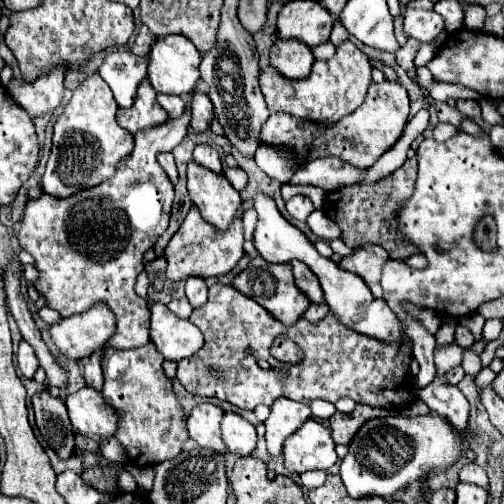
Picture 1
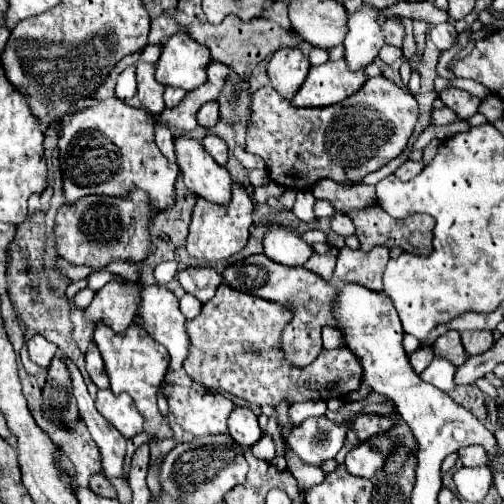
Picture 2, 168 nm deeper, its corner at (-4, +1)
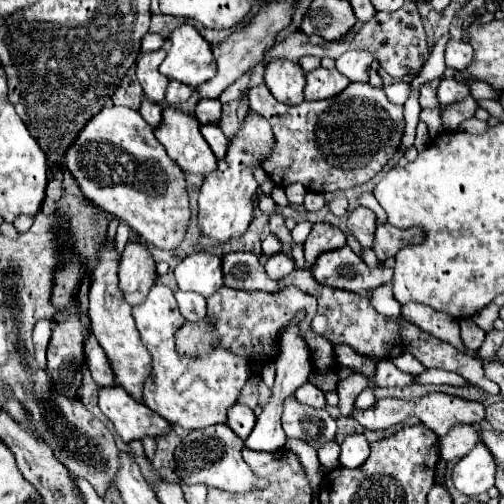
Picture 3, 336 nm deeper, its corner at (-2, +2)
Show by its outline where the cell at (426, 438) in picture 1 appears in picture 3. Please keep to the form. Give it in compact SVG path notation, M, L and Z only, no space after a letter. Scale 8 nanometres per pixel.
M347 437L341 443L341 455L339 455L339 463L341 467L347 469L355 469L359 465L363 465L369 457L369 445L365 441L365 437Z

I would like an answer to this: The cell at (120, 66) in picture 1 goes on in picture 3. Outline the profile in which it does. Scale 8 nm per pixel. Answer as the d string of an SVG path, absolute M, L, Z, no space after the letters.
M147 33L143 37L143 45L141 45L141 53L149 53L149 51L157 51L159 47L163 47L165 39L161 35L155 35L155 33Z

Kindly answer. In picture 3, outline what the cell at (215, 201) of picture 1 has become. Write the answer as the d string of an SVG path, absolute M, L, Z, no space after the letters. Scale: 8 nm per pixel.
M177 109L163 111L163 127L155 131L159 143L167 149L167 155L185 171L193 175L209 175L217 169L217 159L207 147L199 131L197 119Z

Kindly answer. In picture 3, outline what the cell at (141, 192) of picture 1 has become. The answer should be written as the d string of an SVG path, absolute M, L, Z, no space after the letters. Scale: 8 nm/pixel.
M271 1L271 3L267 3L267 5L261 7L261 11L251 19L249 25L245 25L243 29L237 29L225 41L221 41L219 45L215 45L213 47L213 57L217 61L217 75L213 79L201 83L195 89L195 93L199 95L199 99L219 99L219 95L231 83L235 83L243 73L247 73L249 69L253 69L263 59L263 51L267 47L271 47L271 43L275 43L275 35L283 27L287 27L291 23L291 13L293 13L293 3L291 1Z

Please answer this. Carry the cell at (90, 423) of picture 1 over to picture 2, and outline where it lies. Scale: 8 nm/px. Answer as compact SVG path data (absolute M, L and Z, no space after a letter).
M99 390L95 406L125 438L133 438L135 434L143 432L143 416L135 408L129 394L113 394L111 390Z

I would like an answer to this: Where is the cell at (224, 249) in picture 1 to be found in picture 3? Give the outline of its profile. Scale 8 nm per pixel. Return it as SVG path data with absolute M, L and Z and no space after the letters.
M249 113L245 117L245 125L237 133L237 137L231 141L227 155L217 163L215 175L207 175L207 179L201 185L197 225L199 225L199 231L201 231L203 237L225 243L229 239L241 237L247 231L247 227L253 219L251 195L259 187L255 177L253 177L253 169L269 153L271 143L273 143L271 125L263 117Z

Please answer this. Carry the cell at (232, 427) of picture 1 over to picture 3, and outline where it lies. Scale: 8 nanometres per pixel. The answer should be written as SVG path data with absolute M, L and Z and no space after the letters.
M235 403L227 409L227 425L233 429L233 433L239 439L247 439L255 427L255 415L247 405Z

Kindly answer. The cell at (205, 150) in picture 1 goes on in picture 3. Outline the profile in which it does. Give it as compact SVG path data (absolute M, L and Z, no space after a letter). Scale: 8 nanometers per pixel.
M201 125L201 133L205 137L205 141L209 143L211 151L215 153L217 159L223 159L225 157L225 151L229 147L229 139L223 135L221 127L219 125Z

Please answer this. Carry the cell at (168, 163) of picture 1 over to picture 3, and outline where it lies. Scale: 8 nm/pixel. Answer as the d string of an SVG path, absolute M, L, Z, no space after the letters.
M143 99L141 101L141 115L143 115L143 119L153 127L153 129L157 129L159 125L161 125L161 121L163 121L163 109L161 109L161 105L157 105L157 103L151 103L151 101L147 101L147 99Z

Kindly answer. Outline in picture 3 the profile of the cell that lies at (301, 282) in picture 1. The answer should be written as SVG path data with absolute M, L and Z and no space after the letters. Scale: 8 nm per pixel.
M323 223L313 225L313 229L311 229L311 233L303 245L307 267L311 267L321 253L335 251L343 245L345 245L345 233L341 229L337 229L333 225L323 225Z

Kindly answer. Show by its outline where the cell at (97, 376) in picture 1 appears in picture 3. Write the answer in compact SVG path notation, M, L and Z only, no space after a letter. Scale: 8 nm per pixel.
M95 345L89 353L87 353L87 367L91 371L91 377L93 381L99 385L99 387L113 387L115 385L115 375L111 371L111 365L109 365L109 359L105 357L105 351Z

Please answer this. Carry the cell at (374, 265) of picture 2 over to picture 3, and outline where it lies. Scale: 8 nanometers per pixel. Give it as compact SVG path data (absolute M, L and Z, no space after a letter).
M349 247L323 253L313 265L313 277L329 287L353 293L367 293L391 281L391 267L367 267L363 259Z

